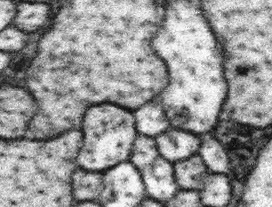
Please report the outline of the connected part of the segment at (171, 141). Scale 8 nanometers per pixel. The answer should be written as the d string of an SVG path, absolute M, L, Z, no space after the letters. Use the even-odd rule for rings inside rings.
M170 128L156 138L156 146L160 156L170 162L176 162L198 153L200 138L188 131Z

